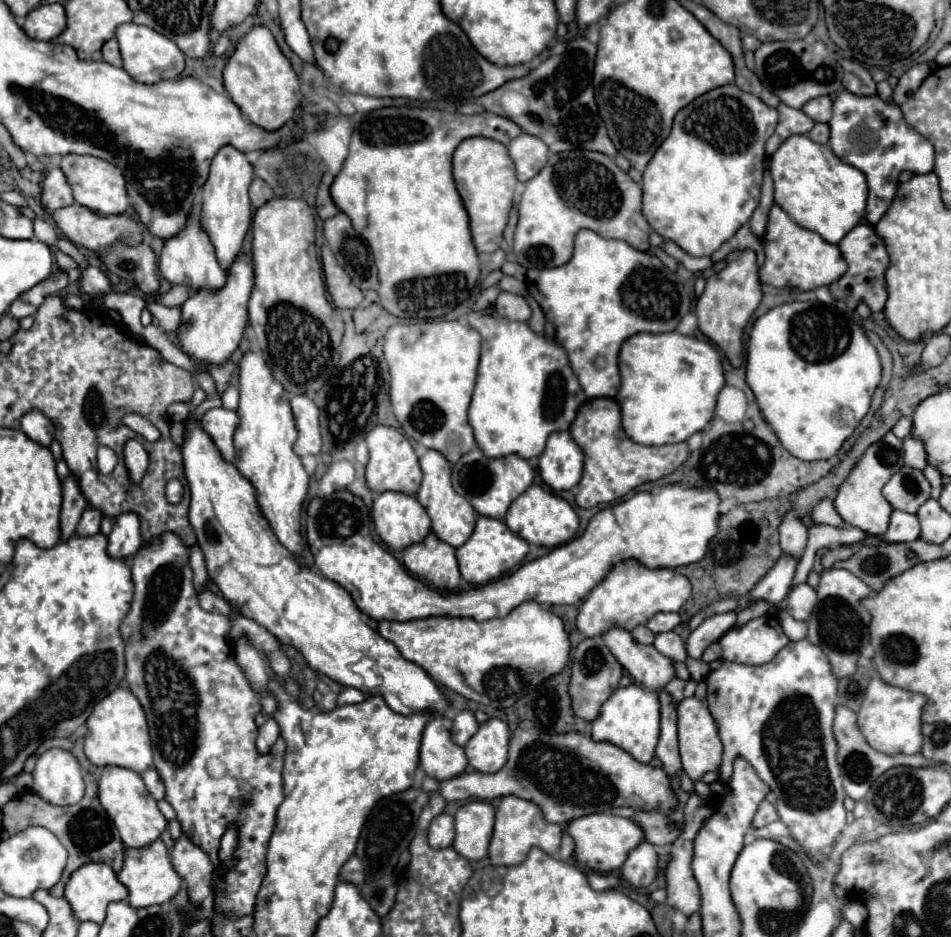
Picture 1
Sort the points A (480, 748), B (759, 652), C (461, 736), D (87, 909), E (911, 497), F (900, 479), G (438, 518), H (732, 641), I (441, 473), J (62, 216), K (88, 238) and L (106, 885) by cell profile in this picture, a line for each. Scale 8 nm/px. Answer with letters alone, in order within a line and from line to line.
A
B H
C
D L
E F
G I
J K

